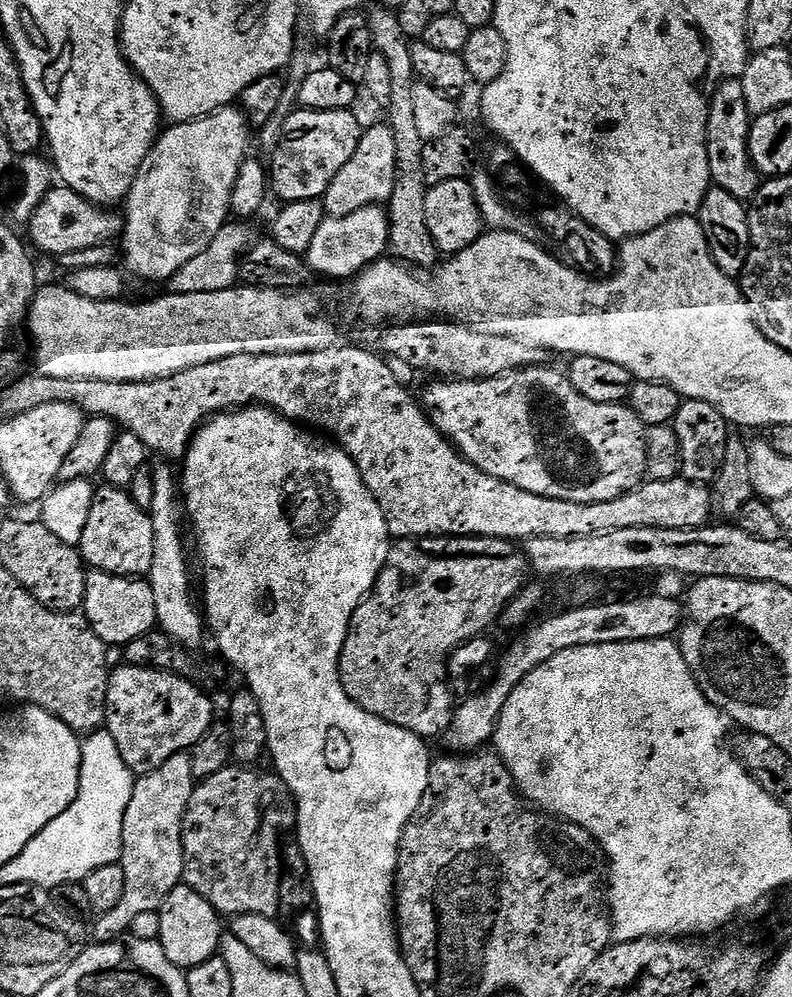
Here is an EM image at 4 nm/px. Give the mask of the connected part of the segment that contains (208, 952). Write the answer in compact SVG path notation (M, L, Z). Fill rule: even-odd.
M177 886L163 897L158 908L159 916L158 939L162 950L166 950L166 958L170 958L170 962L187 970L217 955L222 935L222 929L220 929L222 916L214 906L210 906L210 902L206 902L206 898L202 898L202 894L187 886Z

